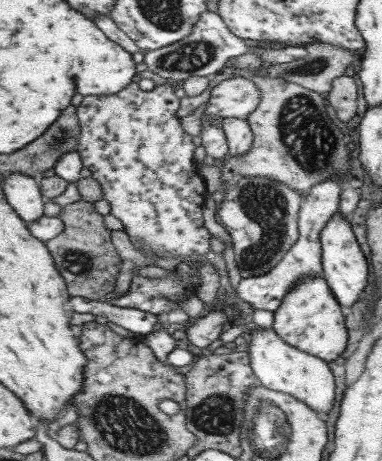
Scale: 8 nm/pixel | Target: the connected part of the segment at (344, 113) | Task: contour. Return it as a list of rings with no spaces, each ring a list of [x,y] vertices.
[[[342,75],[331,80],[330,90],[325,94],[326,103],[334,109],[334,114],[346,123],[356,114],[356,85],[354,79]]]

